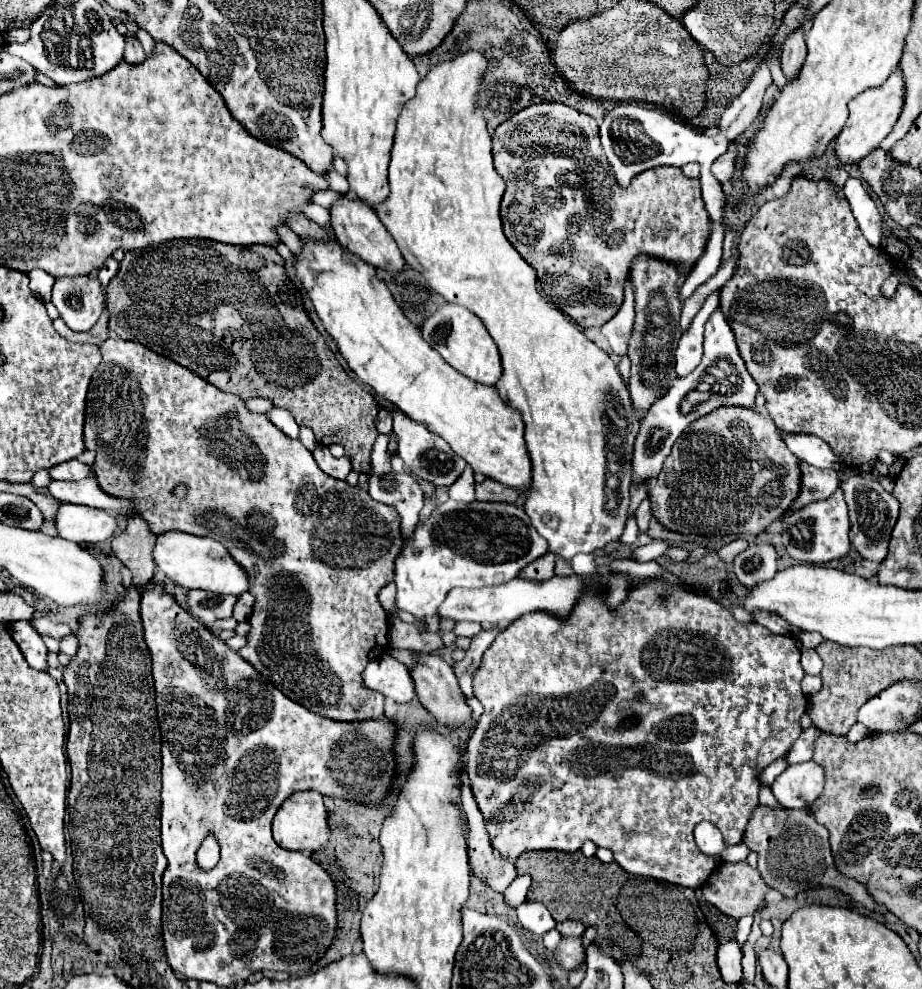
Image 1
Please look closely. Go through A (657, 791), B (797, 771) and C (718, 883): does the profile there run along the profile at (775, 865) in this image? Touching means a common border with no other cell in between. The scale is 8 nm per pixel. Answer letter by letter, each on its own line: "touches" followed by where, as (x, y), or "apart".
A: touches (747, 821)
B: touches (794, 808)
C: touches (762, 878)

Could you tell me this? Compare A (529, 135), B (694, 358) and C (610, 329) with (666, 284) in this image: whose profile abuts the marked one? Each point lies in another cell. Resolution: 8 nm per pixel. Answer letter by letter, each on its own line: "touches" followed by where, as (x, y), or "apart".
A: touches (657, 257)
B: touches (674, 356)
C: touches (631, 332)

